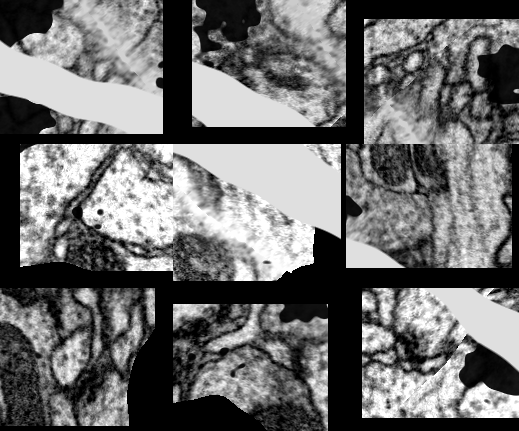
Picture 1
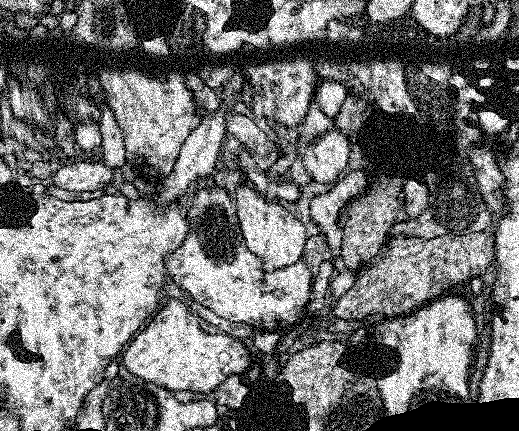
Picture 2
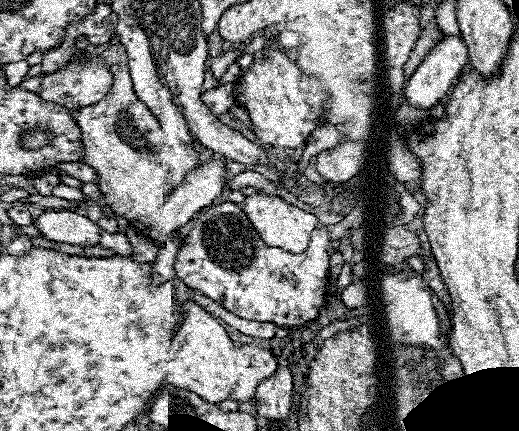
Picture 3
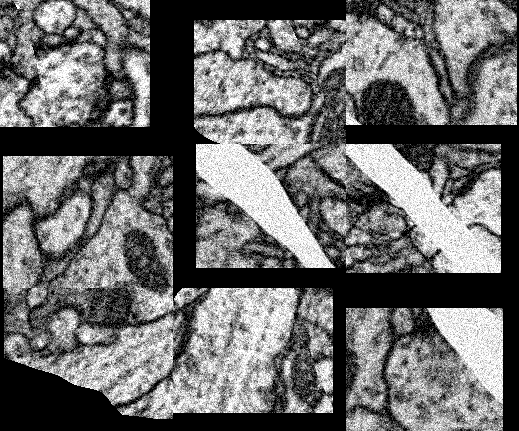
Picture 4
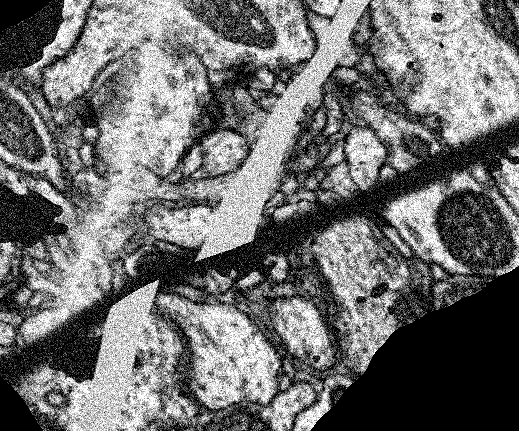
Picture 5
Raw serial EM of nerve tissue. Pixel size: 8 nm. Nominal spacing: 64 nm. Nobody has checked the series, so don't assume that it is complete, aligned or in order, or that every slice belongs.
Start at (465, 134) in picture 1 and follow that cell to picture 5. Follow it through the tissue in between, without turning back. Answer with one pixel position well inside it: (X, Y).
(227, 152)

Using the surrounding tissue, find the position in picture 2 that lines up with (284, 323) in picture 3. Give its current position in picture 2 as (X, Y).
(261, 325)

